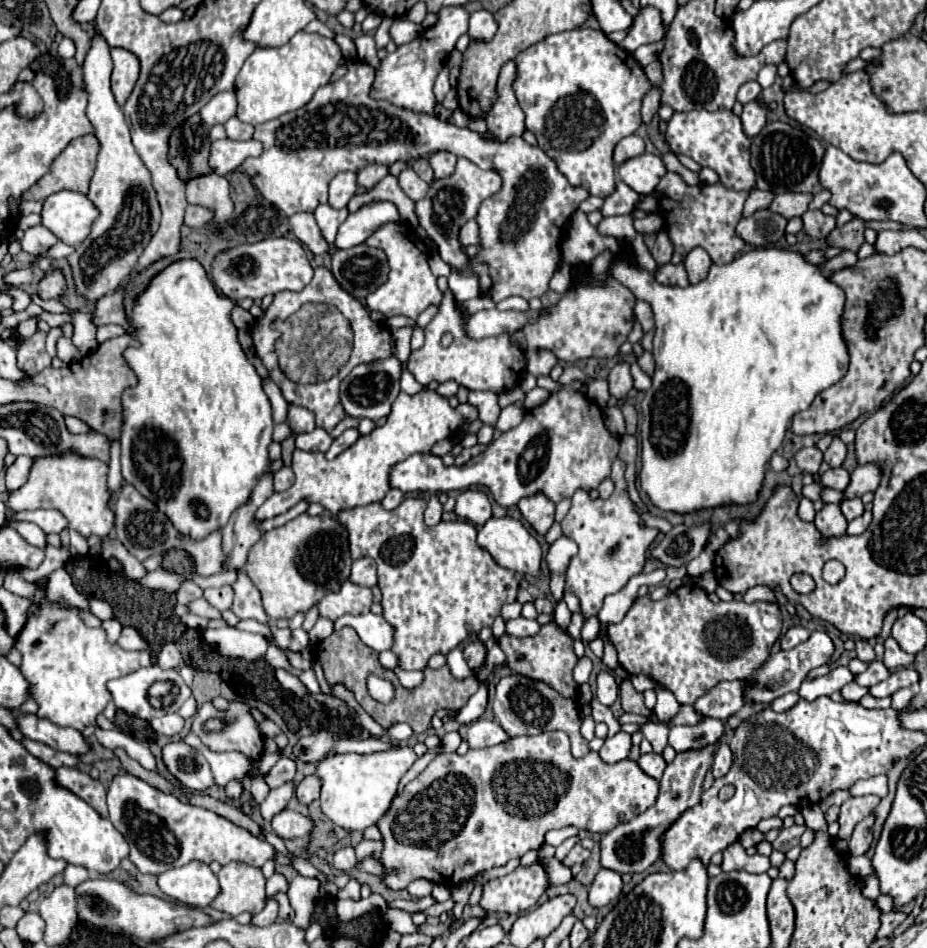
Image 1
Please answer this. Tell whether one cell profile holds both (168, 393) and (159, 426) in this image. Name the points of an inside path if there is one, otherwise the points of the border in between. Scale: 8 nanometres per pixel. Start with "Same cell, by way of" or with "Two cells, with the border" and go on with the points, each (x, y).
Same cell, by way of (159, 408)

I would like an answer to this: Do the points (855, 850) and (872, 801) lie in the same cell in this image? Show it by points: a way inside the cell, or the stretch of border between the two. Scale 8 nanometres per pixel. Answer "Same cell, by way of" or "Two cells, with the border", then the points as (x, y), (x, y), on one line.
Two cells, with the border (847, 841), (852, 837), (856, 824), (873, 813)

